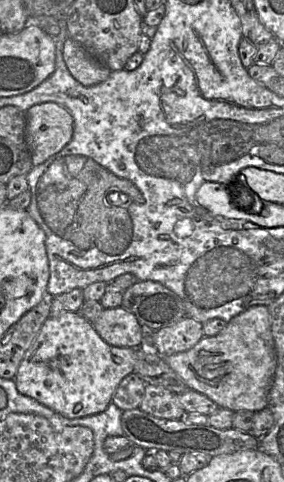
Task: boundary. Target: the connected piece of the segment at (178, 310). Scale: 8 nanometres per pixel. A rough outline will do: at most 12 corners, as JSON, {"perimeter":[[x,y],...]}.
{"perimeter":[[155,281],[123,292],[122,307],[149,333],[187,316],[179,296]]}

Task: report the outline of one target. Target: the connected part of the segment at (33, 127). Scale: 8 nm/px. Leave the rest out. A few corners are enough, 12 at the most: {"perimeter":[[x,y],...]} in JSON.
{"perimeter":[[55,102],[25,114],[32,164],[71,141],[74,120]]}

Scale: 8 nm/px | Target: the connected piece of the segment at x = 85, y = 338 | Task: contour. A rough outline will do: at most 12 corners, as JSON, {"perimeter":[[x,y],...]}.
{"perimeter":[[48,317],[14,378],[67,418],[103,412],[138,348]]}

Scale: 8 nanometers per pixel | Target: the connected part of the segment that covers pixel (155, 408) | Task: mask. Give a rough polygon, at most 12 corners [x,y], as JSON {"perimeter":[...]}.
{"perimeter":[[149,383],[139,408],[178,420],[185,413],[176,393]]}

